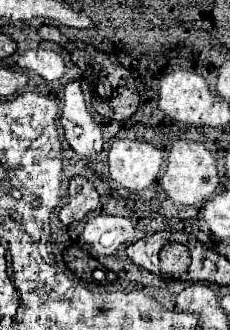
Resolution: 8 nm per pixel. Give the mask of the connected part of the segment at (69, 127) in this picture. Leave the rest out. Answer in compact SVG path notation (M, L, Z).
M78 80L68 82L64 88L64 108L60 122L64 136L76 154L94 156L102 150L102 130L86 108Z

